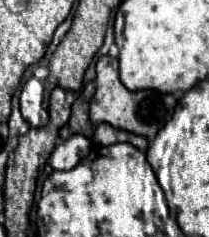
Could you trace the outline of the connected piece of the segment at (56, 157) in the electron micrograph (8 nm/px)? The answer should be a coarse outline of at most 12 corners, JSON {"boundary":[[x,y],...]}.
{"boundary":[[74,134],[50,154],[54,170],[70,170],[80,160],[80,148],[90,140]]}

